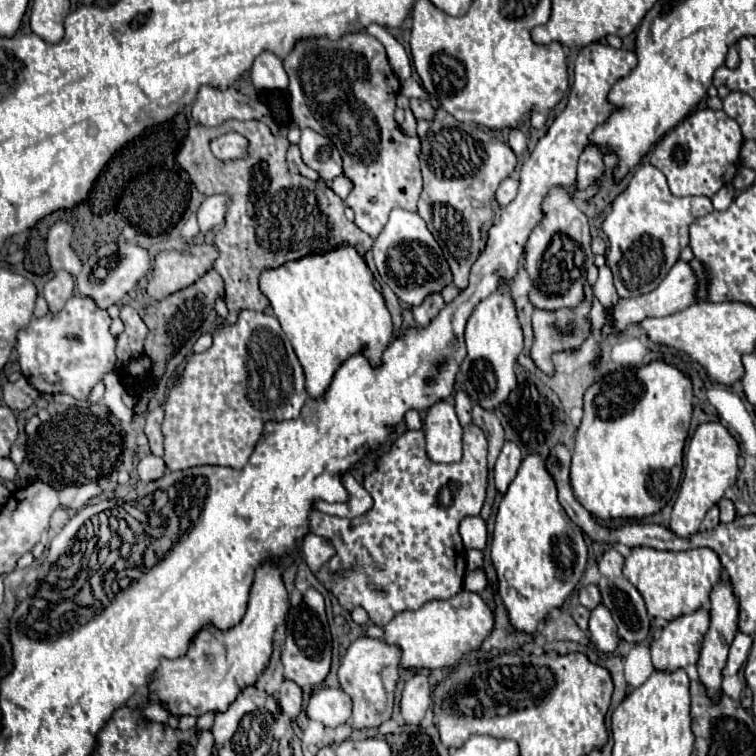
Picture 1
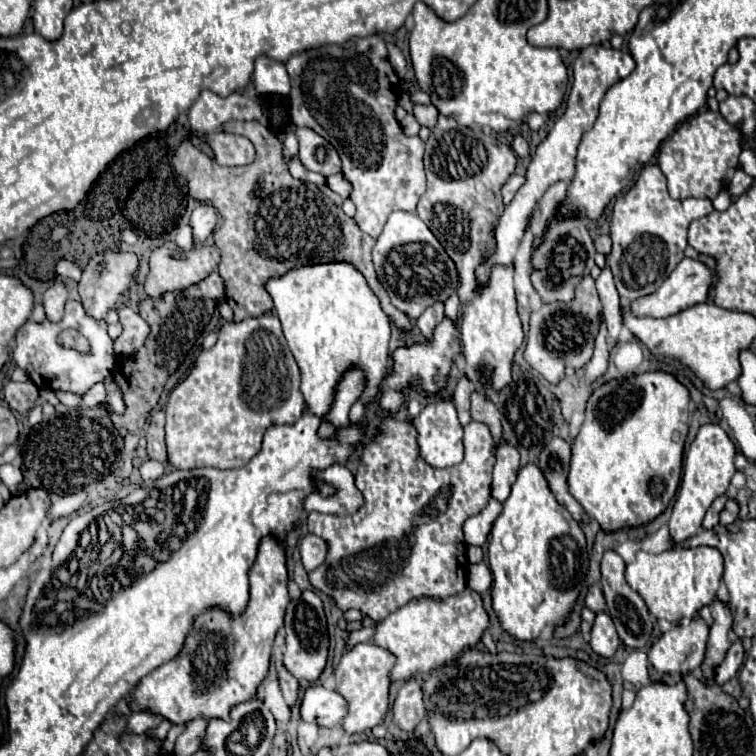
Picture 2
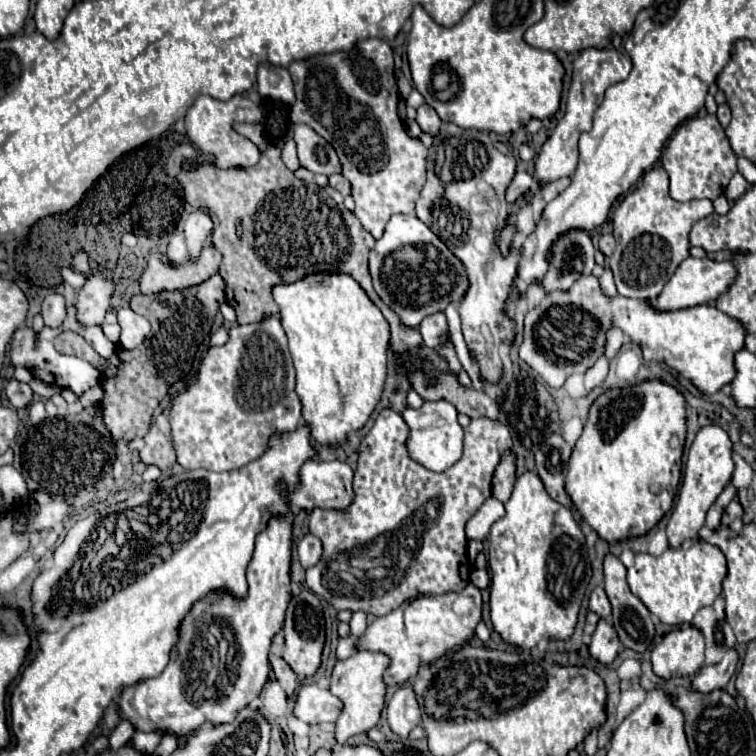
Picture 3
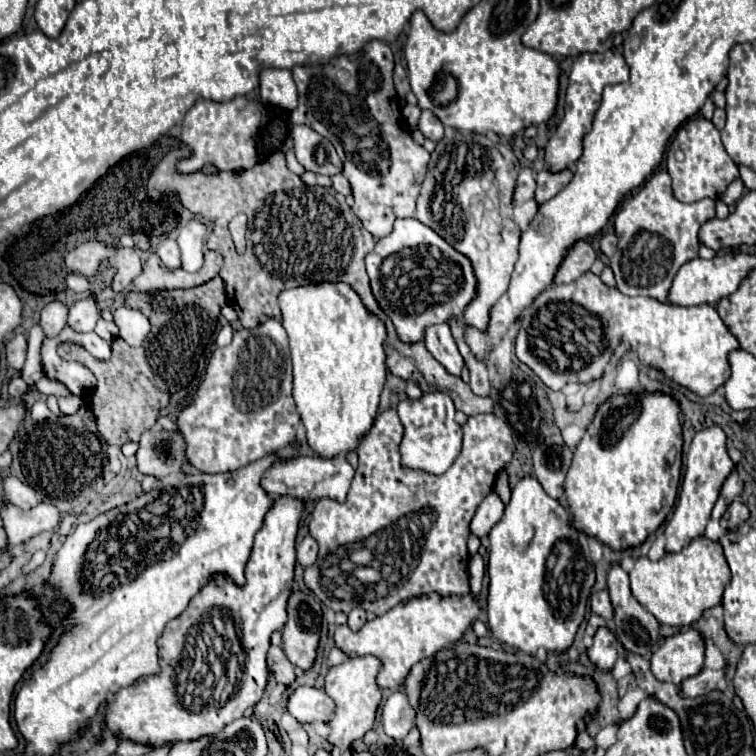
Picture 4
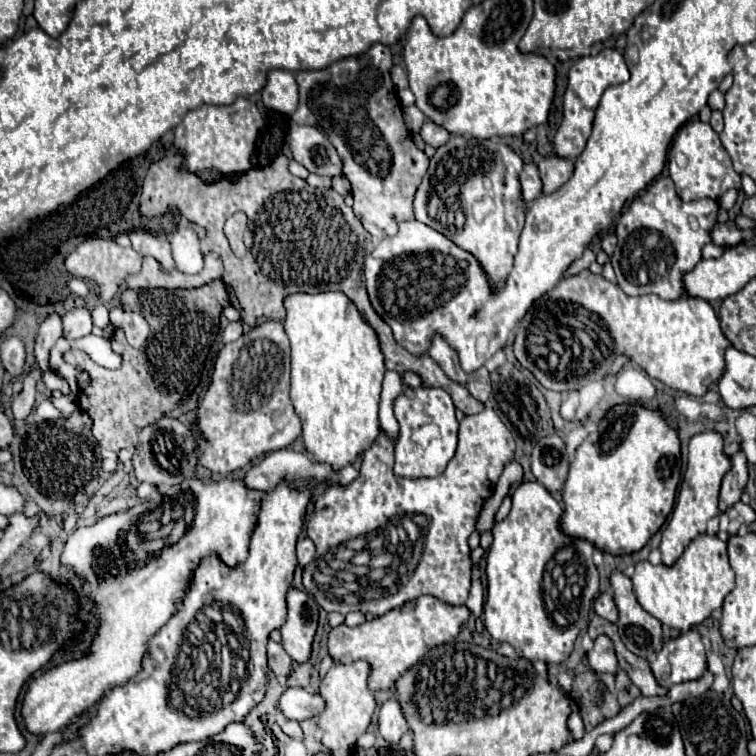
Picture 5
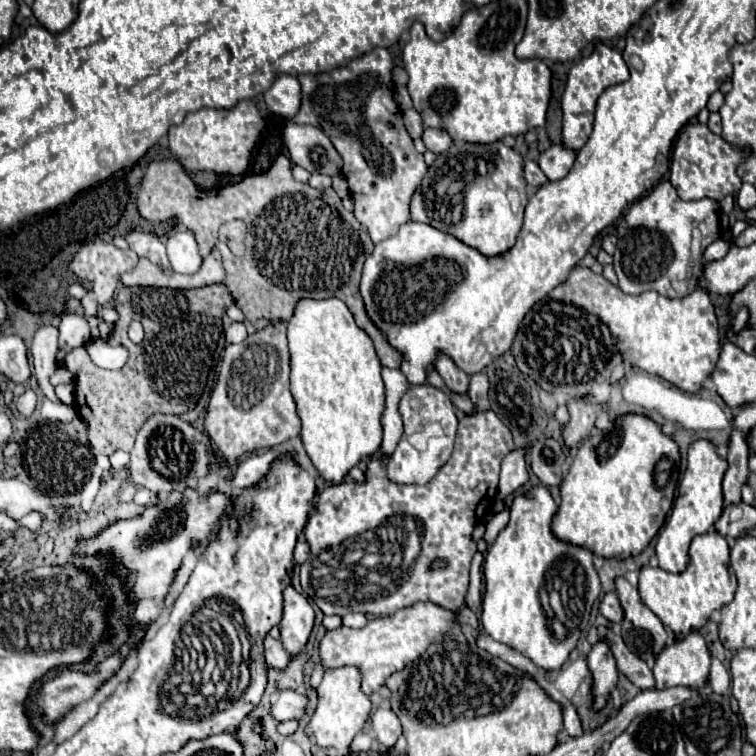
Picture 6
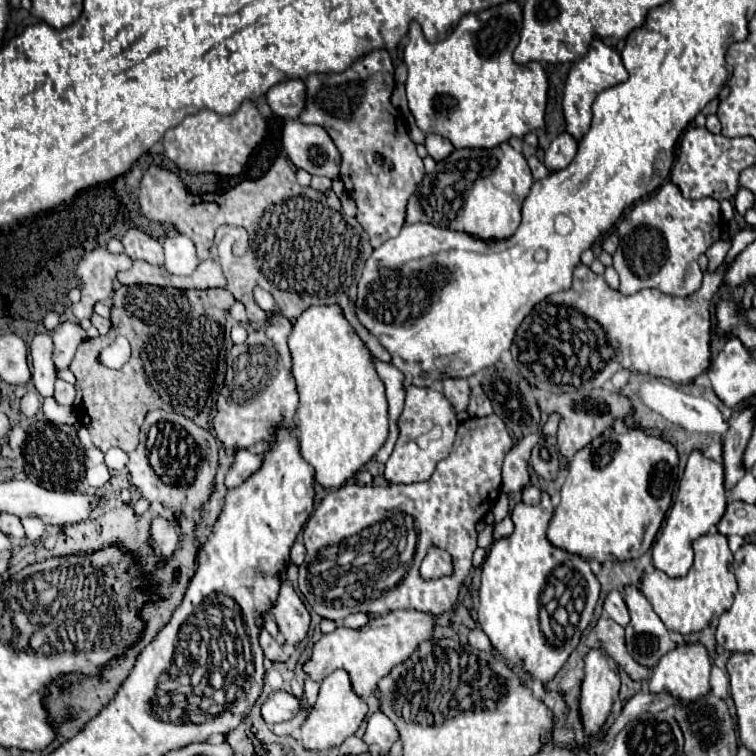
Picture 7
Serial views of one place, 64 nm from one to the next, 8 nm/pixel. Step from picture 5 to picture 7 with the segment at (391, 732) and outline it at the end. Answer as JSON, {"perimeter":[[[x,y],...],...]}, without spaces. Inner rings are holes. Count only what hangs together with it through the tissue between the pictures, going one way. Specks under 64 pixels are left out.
{"perimeter":[[[378,710],[368,720],[364,740],[366,740],[366,744],[370,744],[370,746],[376,744],[380,750],[388,752],[390,746],[398,740],[398,728],[382,710]]]}

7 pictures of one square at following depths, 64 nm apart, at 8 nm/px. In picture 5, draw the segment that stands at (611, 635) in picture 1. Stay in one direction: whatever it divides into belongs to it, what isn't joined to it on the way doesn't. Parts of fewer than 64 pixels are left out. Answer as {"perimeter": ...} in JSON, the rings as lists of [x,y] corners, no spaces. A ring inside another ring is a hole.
{"perimeter":[[[600,634],[594,640],[594,648],[588,652],[588,662],[596,674],[614,674],[616,672],[618,660],[614,654],[614,642],[606,634]]]}

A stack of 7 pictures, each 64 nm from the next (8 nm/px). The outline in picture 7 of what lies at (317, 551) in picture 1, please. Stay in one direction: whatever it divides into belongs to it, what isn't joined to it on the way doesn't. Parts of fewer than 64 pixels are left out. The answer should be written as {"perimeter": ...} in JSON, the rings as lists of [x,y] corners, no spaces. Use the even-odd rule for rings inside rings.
{"perimeter":[[[298,536],[298,540],[294,542],[294,546],[292,546],[292,562],[294,564],[302,564],[304,562],[304,556],[306,556],[306,546],[304,546],[304,542],[302,542],[302,536]]]}

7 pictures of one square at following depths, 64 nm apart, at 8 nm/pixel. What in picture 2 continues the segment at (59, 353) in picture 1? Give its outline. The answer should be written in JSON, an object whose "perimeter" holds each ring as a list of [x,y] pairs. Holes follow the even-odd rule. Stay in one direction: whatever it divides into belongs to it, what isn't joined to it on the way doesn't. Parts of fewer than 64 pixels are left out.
{"perimeter":[[[68,300],[66,312],[60,322],[32,322],[28,320],[16,334],[16,348],[14,348],[14,360],[16,364],[30,376],[30,380],[38,388],[50,388],[50,390],[66,390],[76,396],[84,396],[96,382],[102,382],[104,376],[112,372],[116,366],[116,354],[114,354],[114,342],[106,332],[108,324],[106,320],[96,320],[86,314],[82,308],[82,302]],[[66,328],[78,330],[88,342],[90,352],[78,352],[72,348],[64,348],[58,344],[58,334]]]}

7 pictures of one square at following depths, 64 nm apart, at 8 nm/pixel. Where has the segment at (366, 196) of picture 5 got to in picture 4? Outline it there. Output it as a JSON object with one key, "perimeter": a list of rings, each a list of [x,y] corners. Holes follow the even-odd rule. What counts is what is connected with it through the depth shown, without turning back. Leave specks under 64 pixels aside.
{"perimeter":[[[372,40],[360,52],[346,54],[346,64],[336,64],[336,60],[338,56],[324,64],[292,68],[298,86],[298,106],[290,112],[290,120],[292,124],[314,128],[334,144],[344,164],[342,174],[352,184],[352,196],[356,200],[352,210],[378,240],[390,234],[396,218],[414,216],[430,154],[412,140],[402,122],[400,102],[392,82],[394,58],[390,46],[382,40]]]}

